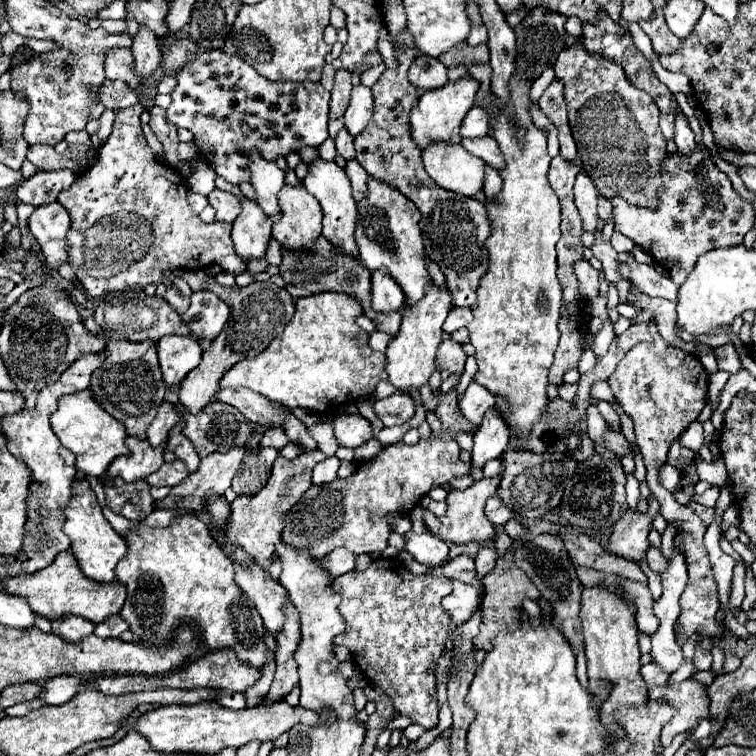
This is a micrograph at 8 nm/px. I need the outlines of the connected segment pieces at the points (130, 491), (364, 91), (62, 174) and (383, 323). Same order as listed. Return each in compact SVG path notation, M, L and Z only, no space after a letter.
M110 479L106 485L106 503L116 513L134 523L144 521L154 511L150 497L150 485L146 481L124 483L122 479Z
M358 85L352 89L352 99L344 113L344 127L350 131L352 137L356 137L368 125L370 117L372 117L372 93L368 87Z
M68 169L38 171L16 189L16 195L22 203L40 207L40 205L56 201L58 193L68 189L74 181L76 181L76 175Z
M318 237L312 245L312 249L308 251L282 251L282 263L280 263L280 275L286 283L286 291L294 297L308 297L308 295L316 295L316 293L324 293L324 291L340 291L346 293L354 299L358 299L358 303L364 309L364 315L368 315L378 331L384 331L392 337L396 337L396 333L400 331L400 321L402 315L396 311L392 315L384 315L384 313L374 313L370 307L370 271L366 267L362 267L360 261L346 257L346 255L338 255L334 251L334 247L324 239Z

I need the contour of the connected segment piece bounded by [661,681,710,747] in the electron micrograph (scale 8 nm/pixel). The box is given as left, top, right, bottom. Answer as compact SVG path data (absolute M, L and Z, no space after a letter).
M682 681L672 685L669 694L661 699L676 709L670 723L662 729L662 747L668 747L678 733L694 729L700 719L710 715L706 687L696 681Z

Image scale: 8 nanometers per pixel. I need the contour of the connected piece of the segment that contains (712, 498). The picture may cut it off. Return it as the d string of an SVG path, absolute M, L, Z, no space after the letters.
M712 487L712 489L708 489L708 491L704 491L702 495L692 495L692 497L688 497L690 501L694 501L694 503L700 503L700 505L704 505L704 507L714 507L716 505L716 501L718 501L718 495L720 495L720 489L718 487Z

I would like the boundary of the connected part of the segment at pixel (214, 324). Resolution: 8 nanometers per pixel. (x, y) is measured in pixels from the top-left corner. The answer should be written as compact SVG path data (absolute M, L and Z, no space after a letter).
M196 291L190 297L190 307L186 315L182 315L182 319L186 317L186 323L194 337L216 339L224 323L228 321L228 315L228 305L212 291Z

